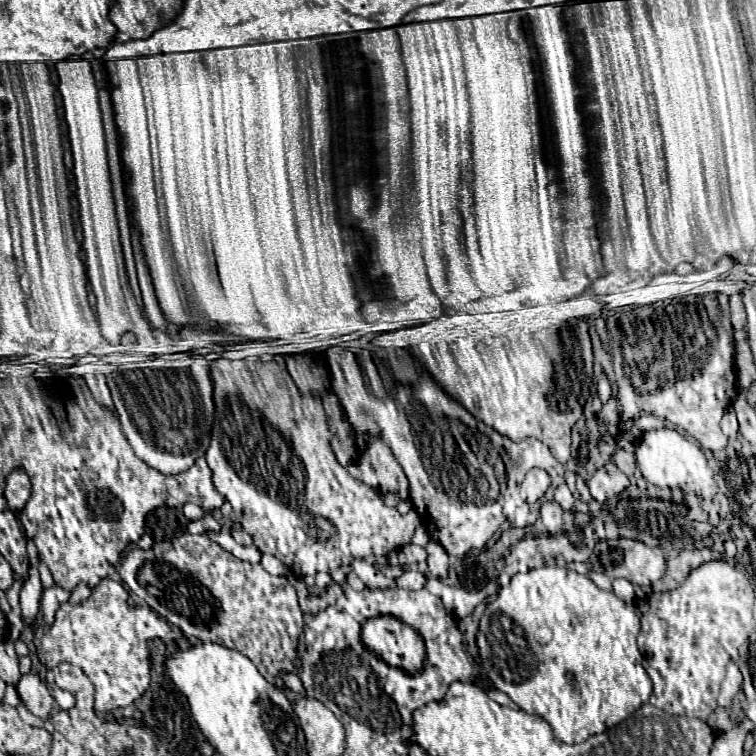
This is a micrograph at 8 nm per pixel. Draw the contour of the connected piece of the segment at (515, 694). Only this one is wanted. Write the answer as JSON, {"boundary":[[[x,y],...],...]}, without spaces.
{"boundary":[[[541,567],[541,569],[531,569],[529,573],[517,573],[511,577],[511,583],[499,589],[499,597],[487,605],[487,611],[481,619],[481,627],[479,627],[479,635],[477,635],[477,645],[479,645],[479,655],[483,661],[483,669],[489,675],[489,679],[493,681],[493,685],[507,693],[523,711],[537,715],[541,719],[545,719],[551,729],[553,735],[563,741],[563,743],[583,743],[587,737],[603,733],[605,729],[621,723],[623,719],[627,719],[631,713],[635,713],[643,703],[649,701],[649,695],[653,691],[651,687],[651,679],[645,673],[641,661],[643,657],[639,655],[637,649],[637,633],[639,633],[640,617],[636,611],[636,606],[630,604],[629,606],[615,597],[615,593],[611,591],[601,591],[587,575],[581,575],[577,571],[571,569],[561,569],[561,567]]]}

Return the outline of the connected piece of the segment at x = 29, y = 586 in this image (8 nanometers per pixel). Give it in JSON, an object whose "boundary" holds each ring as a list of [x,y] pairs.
{"boundary":[[[31,563],[29,571],[27,571],[27,579],[25,579],[25,583],[23,583],[21,591],[19,591],[21,615],[23,615],[25,625],[29,625],[29,627],[35,625],[35,619],[37,619],[37,613],[39,613],[41,593],[43,593],[43,587],[41,587],[41,581],[39,581],[37,563]]]}

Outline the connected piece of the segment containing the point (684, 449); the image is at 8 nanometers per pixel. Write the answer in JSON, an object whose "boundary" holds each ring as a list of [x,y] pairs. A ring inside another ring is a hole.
{"boundary":[[[661,427],[661,429],[645,431],[639,445],[635,447],[635,457],[637,457],[637,467],[641,469],[643,477],[657,487],[681,487],[683,491],[689,491],[701,497],[715,497],[717,493],[713,471],[707,465],[707,459],[701,447],[689,441],[677,429]]]}

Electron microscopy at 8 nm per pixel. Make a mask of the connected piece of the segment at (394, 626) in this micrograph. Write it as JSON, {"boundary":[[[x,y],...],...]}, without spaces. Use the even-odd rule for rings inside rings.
{"boundary":[[[393,615],[367,619],[361,629],[361,641],[385,663],[415,674],[423,667],[426,650],[421,635]],[[421,659],[421,660],[420,660]]]}

